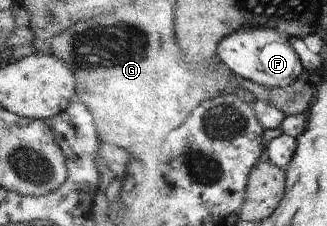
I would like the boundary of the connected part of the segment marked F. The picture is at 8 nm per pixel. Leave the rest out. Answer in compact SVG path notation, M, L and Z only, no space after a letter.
M246 27L226 37L219 48L219 56L234 73L266 87L285 88L296 83L306 71L300 53L288 36L268 27Z

